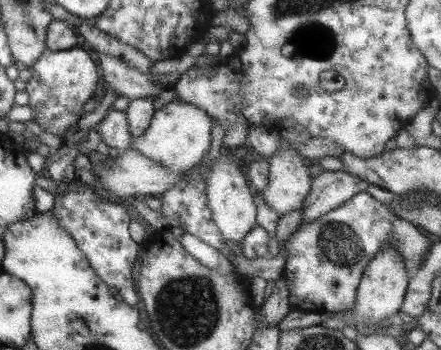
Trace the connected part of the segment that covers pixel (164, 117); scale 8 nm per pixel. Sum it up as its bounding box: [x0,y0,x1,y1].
[129,99,213,174]

